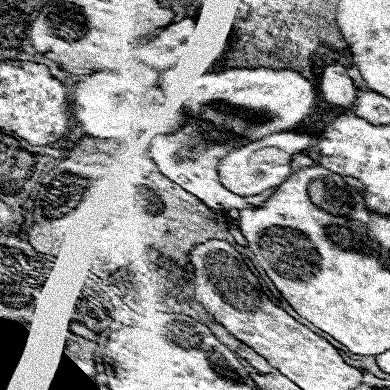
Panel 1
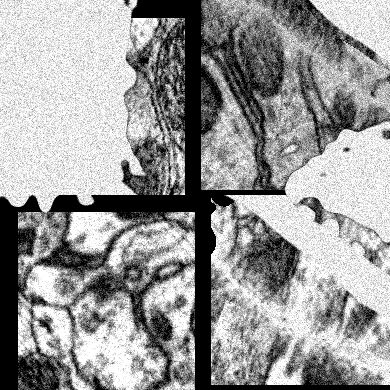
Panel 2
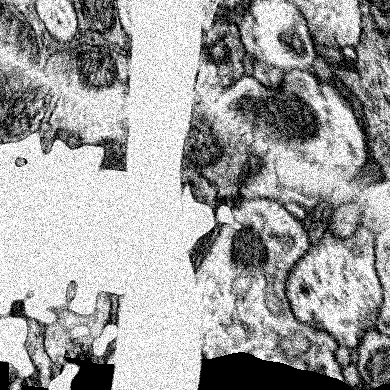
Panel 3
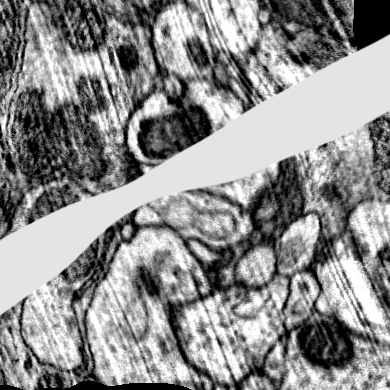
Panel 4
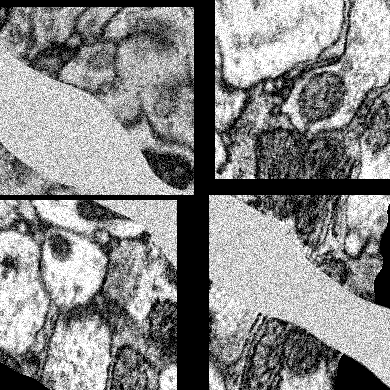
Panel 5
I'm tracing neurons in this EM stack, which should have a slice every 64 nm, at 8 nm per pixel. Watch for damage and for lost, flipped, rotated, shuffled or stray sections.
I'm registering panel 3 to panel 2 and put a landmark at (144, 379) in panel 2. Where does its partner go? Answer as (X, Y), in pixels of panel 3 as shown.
(322, 314)

